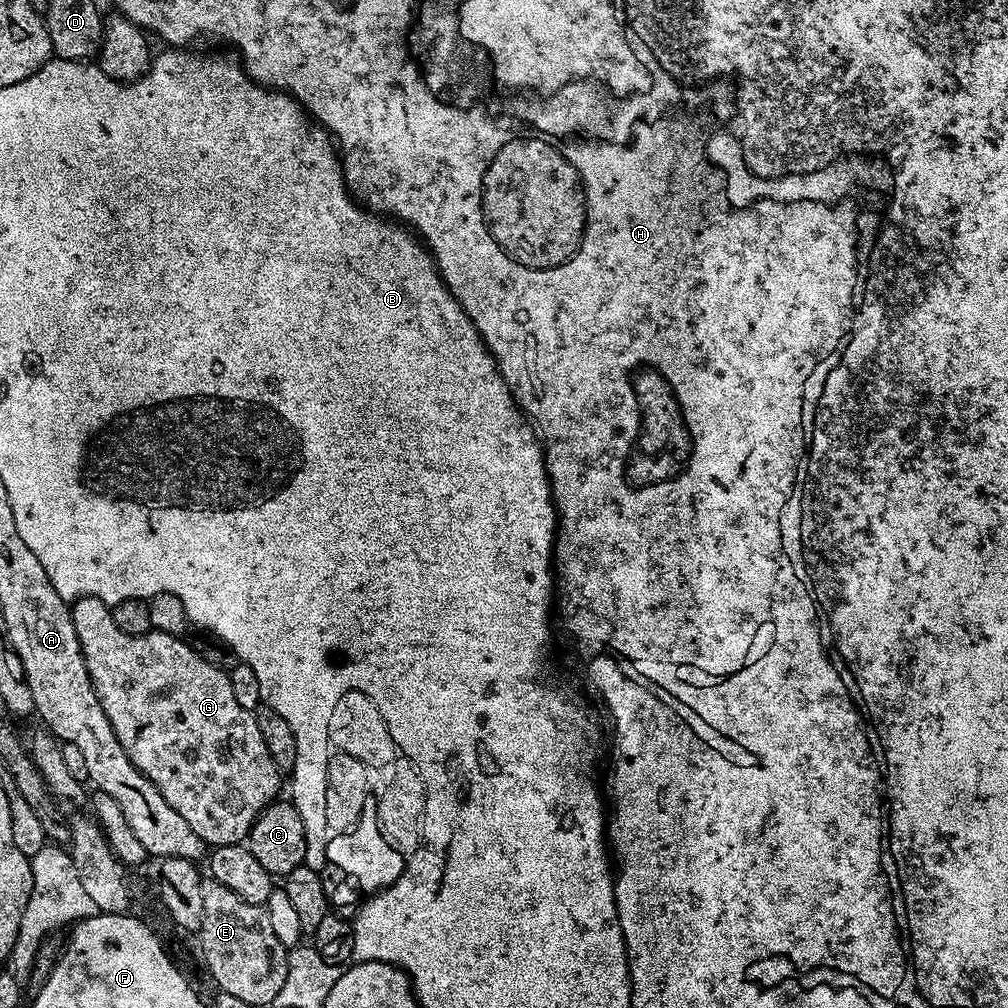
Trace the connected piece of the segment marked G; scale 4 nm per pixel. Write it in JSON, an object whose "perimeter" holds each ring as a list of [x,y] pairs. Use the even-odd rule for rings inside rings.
{"perimeter":[[[86,596],[73,603],[72,621],[74,622],[75,633],[78,634],[79,645],[82,646],[86,670],[92,679],[92,688],[96,691],[98,702],[110,722],[110,726],[114,730],[122,750],[126,750],[130,762],[134,762],[136,769],[147,780],[154,782],[154,786],[162,794],[162,798],[166,798],[166,802],[170,806],[174,806],[174,810],[178,810],[178,814],[182,814],[182,818],[186,818],[186,822],[190,822],[190,830],[194,830],[194,834],[198,834],[198,838],[202,838],[205,845],[219,846],[221,844],[239,844],[247,841],[252,823],[260,817],[260,813],[269,804],[273,803],[281,795],[280,776],[282,776],[282,772],[281,769],[276,767],[274,758],[270,758],[270,754],[266,750],[266,742],[262,742],[262,730],[258,730],[258,722],[254,712],[250,709],[244,709],[234,698],[229,673],[224,668],[222,670],[218,665],[211,664],[206,657],[199,656],[187,644],[187,639],[162,634],[160,631],[151,631],[145,635],[136,636],[122,632],[114,623],[109,605],[96,596]]]}

